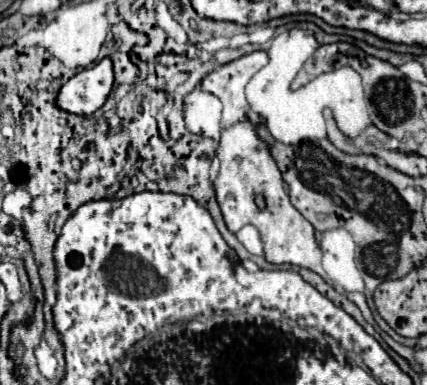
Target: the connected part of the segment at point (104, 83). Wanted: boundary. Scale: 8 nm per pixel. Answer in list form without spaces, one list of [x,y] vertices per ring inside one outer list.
[[[106,57],[100,63],[74,75],[58,95],[58,107],[74,115],[92,115],[108,99],[114,83],[112,61]]]

